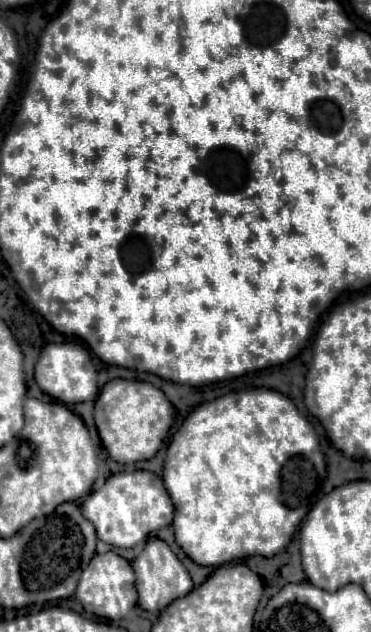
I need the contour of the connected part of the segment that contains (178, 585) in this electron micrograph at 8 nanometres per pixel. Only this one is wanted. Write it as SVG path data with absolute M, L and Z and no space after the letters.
M148 539L144 551L132 561L132 569L136 573L136 589L138 589L138 605L146 611L162 611L174 599L180 599L192 591L192 579L180 559L172 553L172 549L162 539Z

